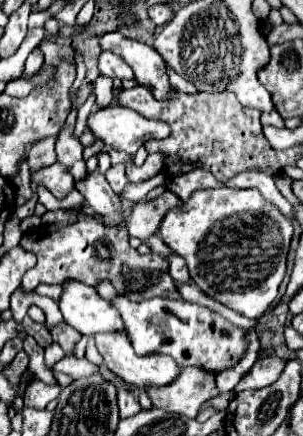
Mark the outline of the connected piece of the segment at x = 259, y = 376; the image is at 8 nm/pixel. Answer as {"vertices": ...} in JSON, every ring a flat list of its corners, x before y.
{"vertices":[[261,356,255,366,251,368,249,378,245,378,245,382,239,382,235,390,245,390,245,388,265,388,269,384,273,384,285,366,285,358,279,356]]}

